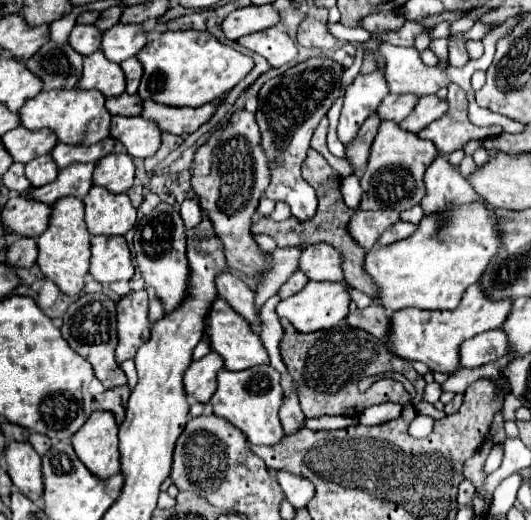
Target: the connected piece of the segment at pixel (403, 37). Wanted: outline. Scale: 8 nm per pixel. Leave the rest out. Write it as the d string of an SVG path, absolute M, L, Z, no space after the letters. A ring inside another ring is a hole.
M406 22L398 32L390 32L390 34L384 34L384 36L378 36L390 44L396 44L396 46L411 47L414 46L414 36L420 34L422 30L426 30L424 26L416 24L416 22Z

